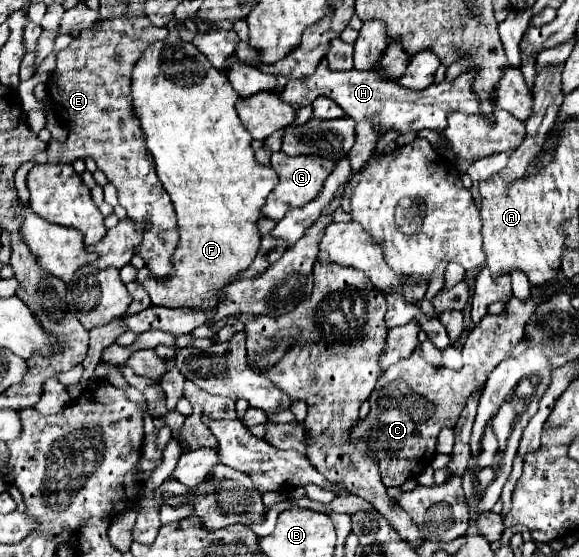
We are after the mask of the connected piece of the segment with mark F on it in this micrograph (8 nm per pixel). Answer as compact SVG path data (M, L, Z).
M180 27L170 31L164 41L148 47L132 71L134 109L142 123L148 151L154 155L156 173L172 197L180 229L180 241L172 255L172 275L156 281L148 269L140 269L136 281L144 285L154 305L200 309L212 315L214 307L218 307L216 303L222 299L222 289L236 281L238 273L246 271L260 251L262 235L256 223L262 217L266 197L278 183L278 175L272 167L256 163L254 149L250 147L252 137L236 115L234 103L238 93L232 89L228 77L214 69L192 43L180 41L178 31Z

